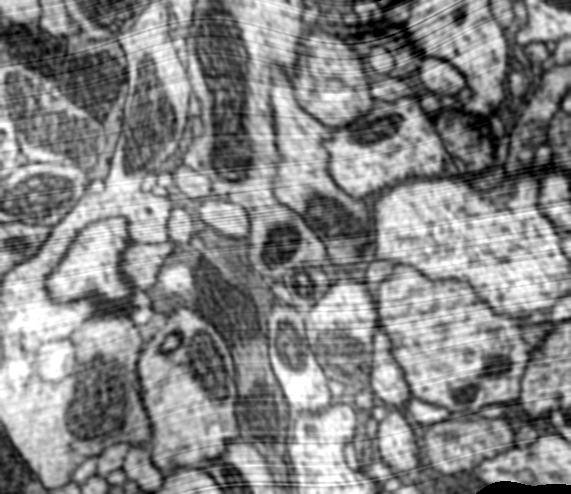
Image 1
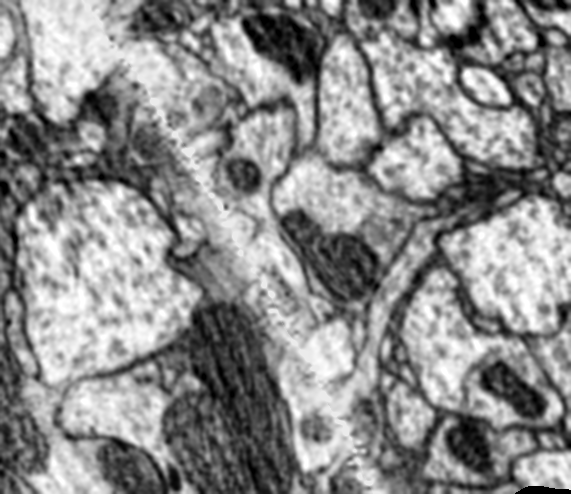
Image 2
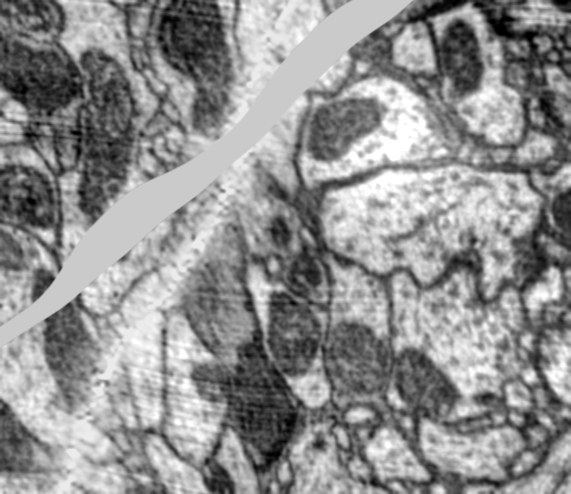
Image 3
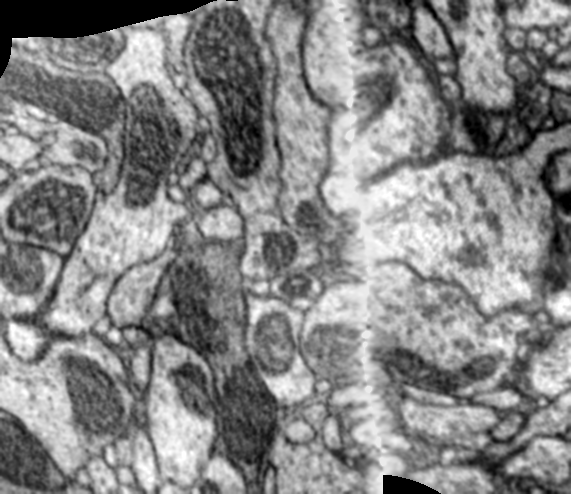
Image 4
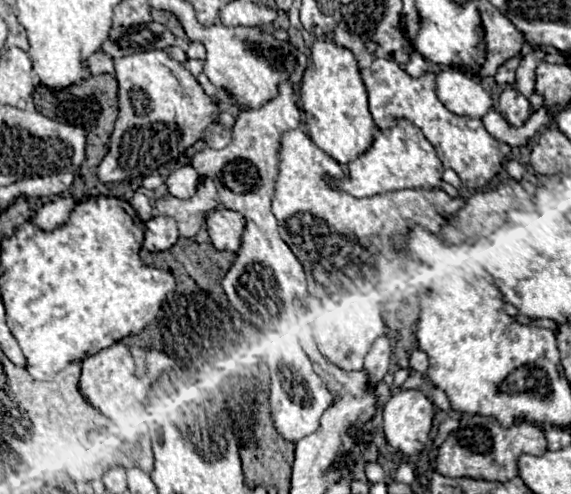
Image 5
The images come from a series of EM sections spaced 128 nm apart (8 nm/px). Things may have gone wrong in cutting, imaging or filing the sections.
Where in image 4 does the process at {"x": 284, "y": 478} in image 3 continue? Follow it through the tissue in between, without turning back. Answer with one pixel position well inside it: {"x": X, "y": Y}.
{"x": 268, "y": 485}

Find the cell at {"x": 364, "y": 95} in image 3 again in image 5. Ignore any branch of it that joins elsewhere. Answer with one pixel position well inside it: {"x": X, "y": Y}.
{"x": 396, "y": 160}

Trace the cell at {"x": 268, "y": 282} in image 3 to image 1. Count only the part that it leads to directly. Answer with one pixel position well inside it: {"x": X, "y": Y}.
{"x": 294, "y": 363}

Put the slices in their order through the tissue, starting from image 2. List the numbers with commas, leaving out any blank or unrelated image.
2, 5, 1, 4, 3

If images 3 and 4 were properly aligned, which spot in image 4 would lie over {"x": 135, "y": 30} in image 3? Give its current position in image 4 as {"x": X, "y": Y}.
{"x": 166, "y": 47}

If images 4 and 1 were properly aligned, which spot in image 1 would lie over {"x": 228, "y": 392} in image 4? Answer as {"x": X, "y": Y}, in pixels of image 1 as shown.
{"x": 243, "y": 361}

